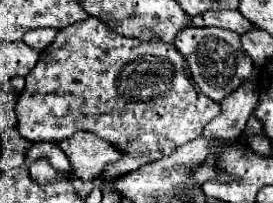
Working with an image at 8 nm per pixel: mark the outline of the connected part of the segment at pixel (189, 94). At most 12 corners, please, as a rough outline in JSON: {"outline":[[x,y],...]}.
{"outline":[[90,16],[16,100],[28,142],[86,130],[158,160],[220,114],[174,44]]}

